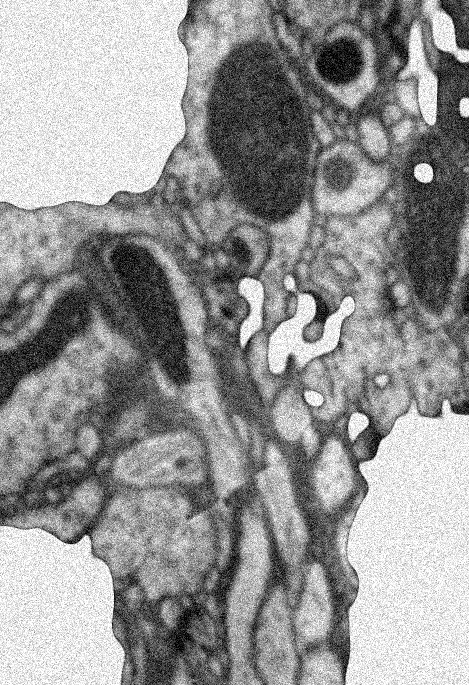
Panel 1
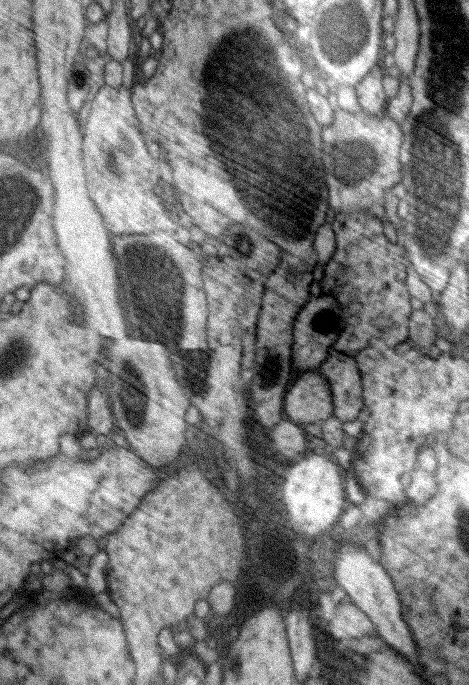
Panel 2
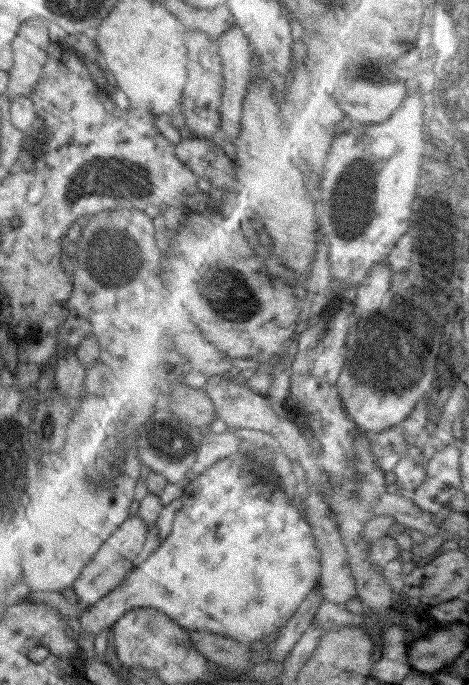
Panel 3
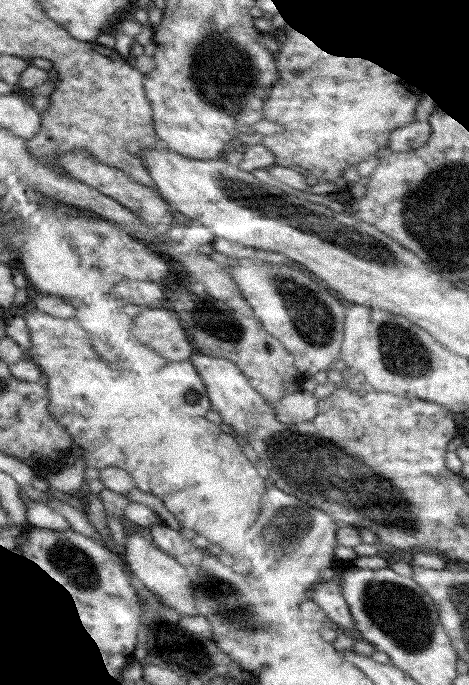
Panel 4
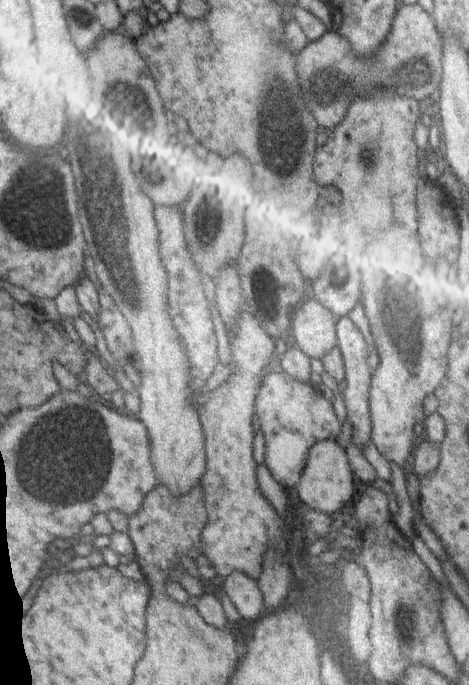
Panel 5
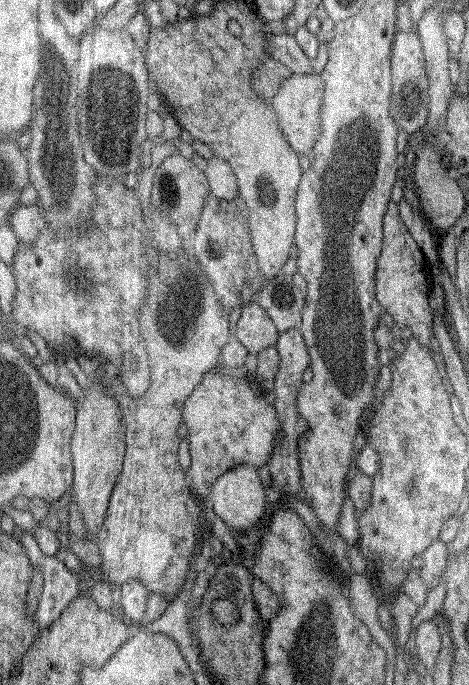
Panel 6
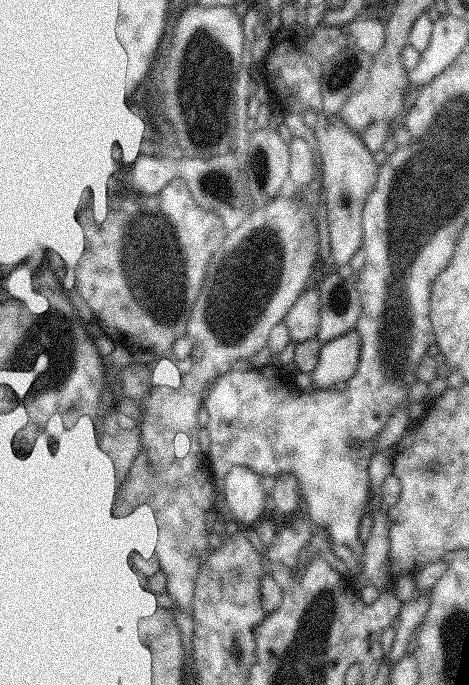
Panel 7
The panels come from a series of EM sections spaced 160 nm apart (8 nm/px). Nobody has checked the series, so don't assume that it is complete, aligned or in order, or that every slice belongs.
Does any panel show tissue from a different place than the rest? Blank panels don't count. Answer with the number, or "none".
3

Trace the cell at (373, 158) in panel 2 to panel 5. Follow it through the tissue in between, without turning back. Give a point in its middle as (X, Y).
(330, 76)

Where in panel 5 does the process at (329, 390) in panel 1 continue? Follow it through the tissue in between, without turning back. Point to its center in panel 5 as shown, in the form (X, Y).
(354, 348)

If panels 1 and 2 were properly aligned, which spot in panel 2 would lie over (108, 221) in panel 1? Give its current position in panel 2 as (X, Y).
(108, 211)

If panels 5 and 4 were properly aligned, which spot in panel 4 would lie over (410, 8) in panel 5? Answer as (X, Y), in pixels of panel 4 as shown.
(305, 614)

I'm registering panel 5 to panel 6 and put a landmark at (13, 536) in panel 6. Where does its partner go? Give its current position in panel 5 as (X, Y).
(104, 551)

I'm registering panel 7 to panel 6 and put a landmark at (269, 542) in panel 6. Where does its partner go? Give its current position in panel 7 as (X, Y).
(273, 544)

